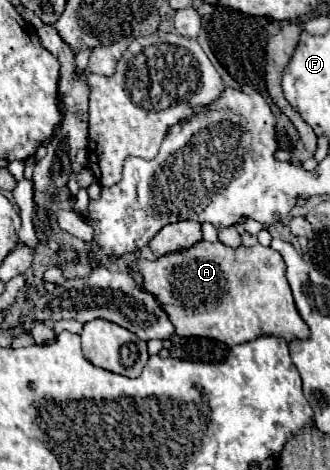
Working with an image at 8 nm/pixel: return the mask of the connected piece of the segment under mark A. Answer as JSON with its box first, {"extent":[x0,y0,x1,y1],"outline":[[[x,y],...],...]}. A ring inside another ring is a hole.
{"extent":[129,240,309,348],"outline":[[[201,240],[191,248],[177,250],[177,252],[159,256],[155,260],[133,260],[129,268],[143,276],[141,288],[157,298],[157,302],[169,316],[179,336],[211,338],[227,344],[229,348],[251,342],[261,336],[277,336],[277,338],[283,338],[285,342],[291,342],[295,338],[299,340],[309,338],[309,326],[303,322],[303,318],[299,318],[299,312],[295,310],[295,302],[291,296],[291,288],[287,286],[285,262],[281,254],[269,246],[255,244],[251,248],[247,246],[231,248],[221,242]],[[211,296],[219,296],[219,300],[211,304]]]}

